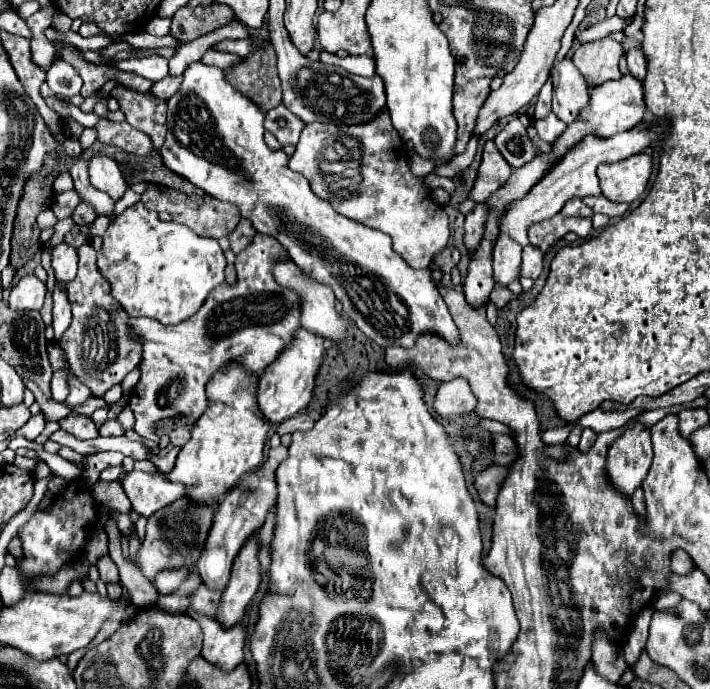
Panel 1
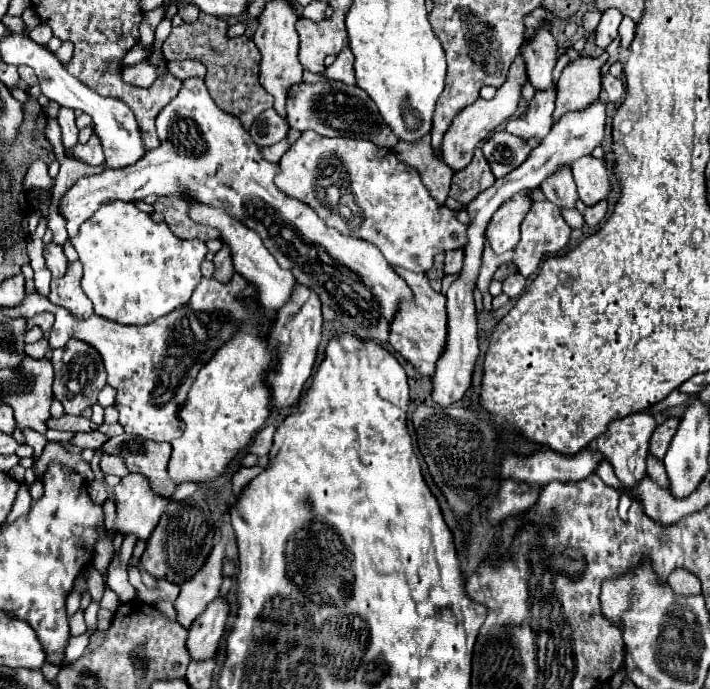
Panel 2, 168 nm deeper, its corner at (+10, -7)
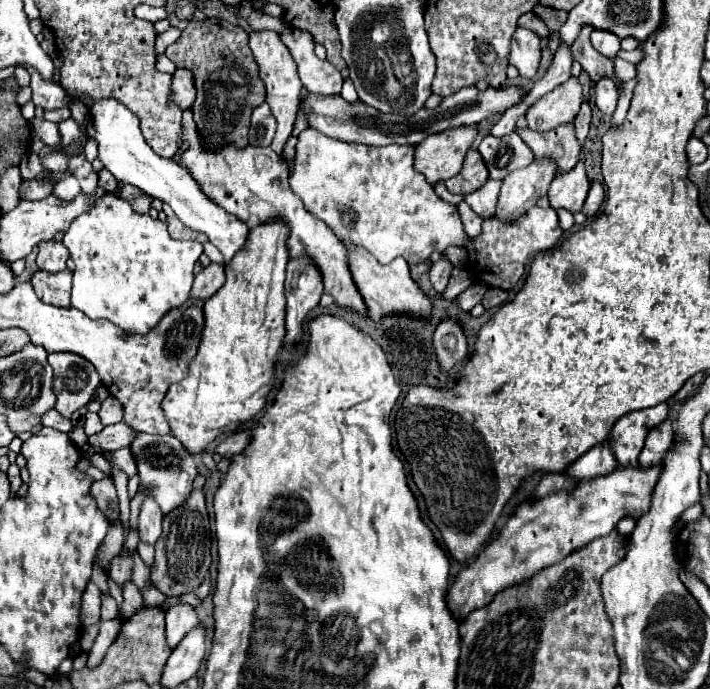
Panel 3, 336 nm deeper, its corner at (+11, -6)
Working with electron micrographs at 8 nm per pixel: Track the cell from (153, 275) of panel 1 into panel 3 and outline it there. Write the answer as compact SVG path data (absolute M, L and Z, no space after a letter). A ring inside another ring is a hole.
M115 194L99 198L91 212L77 216L71 222L63 244L67 246L71 260L77 266L73 272L71 306L89 314L91 320L111 320L113 324L121 326L121 330L127 330L131 334L147 334L161 322L161 318L169 310L181 306L189 298L189 290L195 278L193 268L203 254L203 246L199 242L173 240L167 232L165 222L153 220L149 214L133 212L131 206Z

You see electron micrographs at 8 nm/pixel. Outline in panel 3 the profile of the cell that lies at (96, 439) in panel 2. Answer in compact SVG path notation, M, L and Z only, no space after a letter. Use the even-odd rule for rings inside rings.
M117 422L111 426L105 426L99 434L89 436L89 444L99 452L99 450L119 450L129 446L137 438L137 430L133 430L125 422Z

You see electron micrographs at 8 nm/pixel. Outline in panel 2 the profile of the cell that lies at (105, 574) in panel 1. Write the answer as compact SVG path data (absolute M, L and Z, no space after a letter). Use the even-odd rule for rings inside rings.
M106 585L106 587L104 587L104 595L102 595L102 599L100 599L100 607L110 609L110 611L114 613L114 611L116 611L116 603L118 603L118 595Z

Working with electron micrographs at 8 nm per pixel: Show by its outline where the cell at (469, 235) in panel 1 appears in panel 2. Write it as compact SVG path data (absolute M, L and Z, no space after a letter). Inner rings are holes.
M452 249L452 251L446 251L446 259L444 259L446 267L444 267L444 271L446 271L446 273L458 275L460 269L462 269L462 261L464 261L464 249Z

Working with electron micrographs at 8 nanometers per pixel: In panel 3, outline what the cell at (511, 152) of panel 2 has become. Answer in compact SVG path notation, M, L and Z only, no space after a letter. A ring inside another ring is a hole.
M515 132L501 138L489 134L481 140L477 150L487 164L489 178L495 180L503 180L511 170L517 170L533 162L533 152Z

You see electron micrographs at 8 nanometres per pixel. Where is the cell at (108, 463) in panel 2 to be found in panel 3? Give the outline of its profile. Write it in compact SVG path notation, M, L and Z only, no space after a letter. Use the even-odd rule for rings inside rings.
M121 448L121 450L115 450L113 452L113 462L115 466L119 466L129 478L133 474L137 474L137 466L135 466L135 458L131 454L131 448Z

